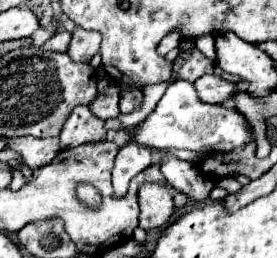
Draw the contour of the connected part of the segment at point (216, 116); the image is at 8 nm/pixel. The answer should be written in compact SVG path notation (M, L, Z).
M175 81L161 101L157 103L155 111L137 127L131 135L139 145L155 147L155 149L191 149L201 153L229 153L235 147L245 147L255 141L255 133L245 121L245 115L235 107L223 107L219 103L203 103L197 99L195 87L189 81Z

